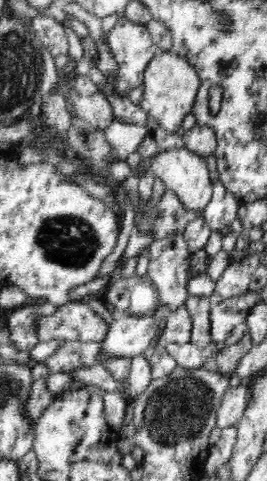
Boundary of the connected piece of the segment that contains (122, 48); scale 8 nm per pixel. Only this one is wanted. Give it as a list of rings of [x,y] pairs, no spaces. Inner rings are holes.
[[[121,16],[109,32],[104,32],[104,37],[109,46],[109,52],[117,62],[118,69],[112,77],[107,77],[108,83],[119,93],[119,96],[129,96],[133,88],[141,88],[145,68],[151,62],[151,58],[159,52],[153,37],[146,25],[131,22],[128,18]]]

